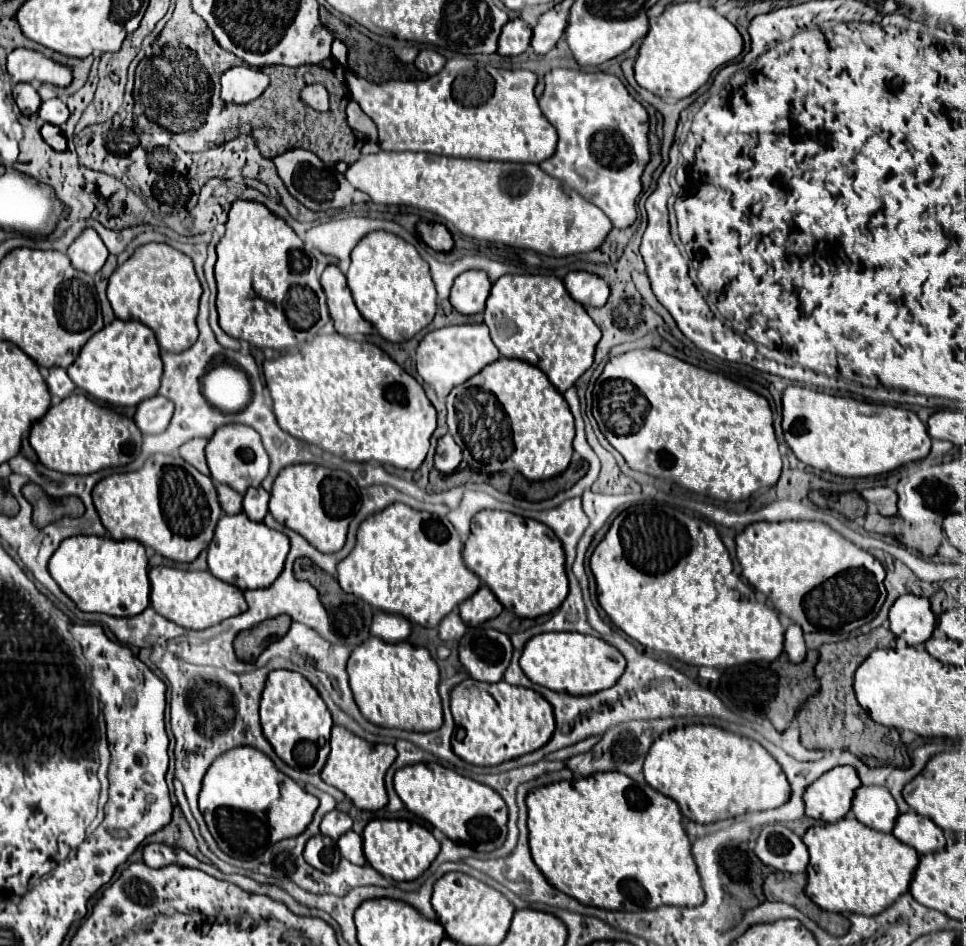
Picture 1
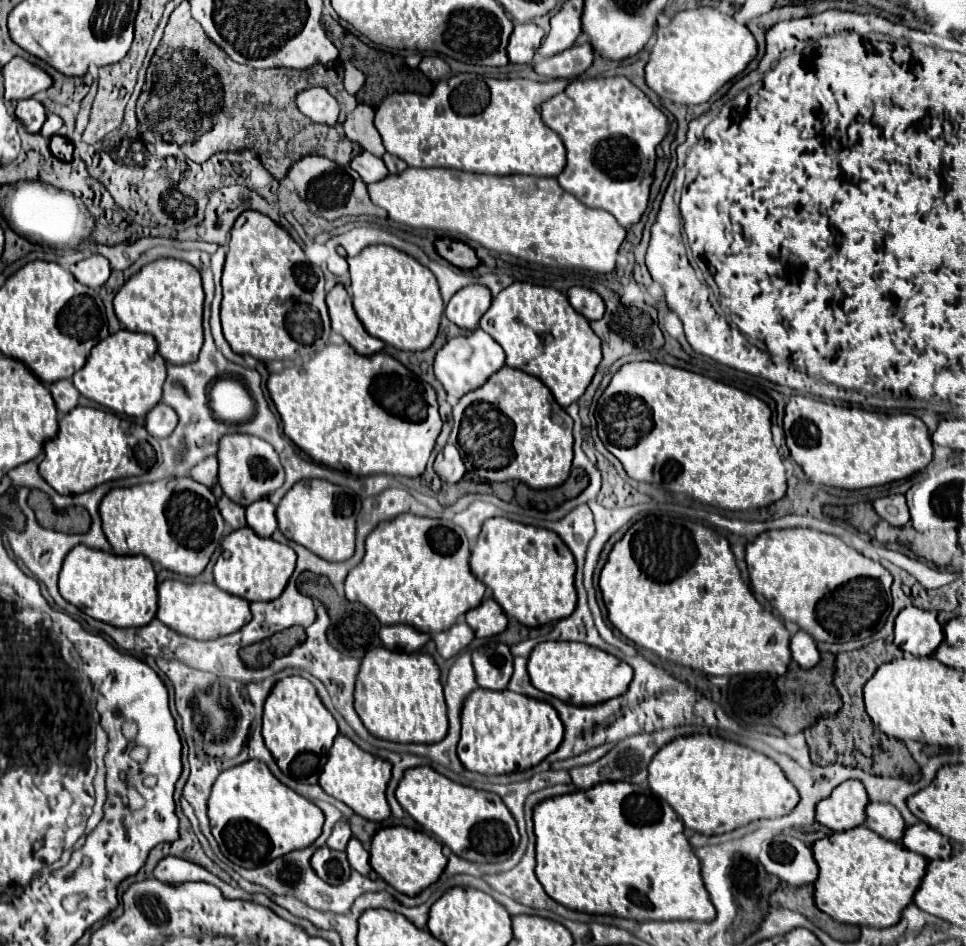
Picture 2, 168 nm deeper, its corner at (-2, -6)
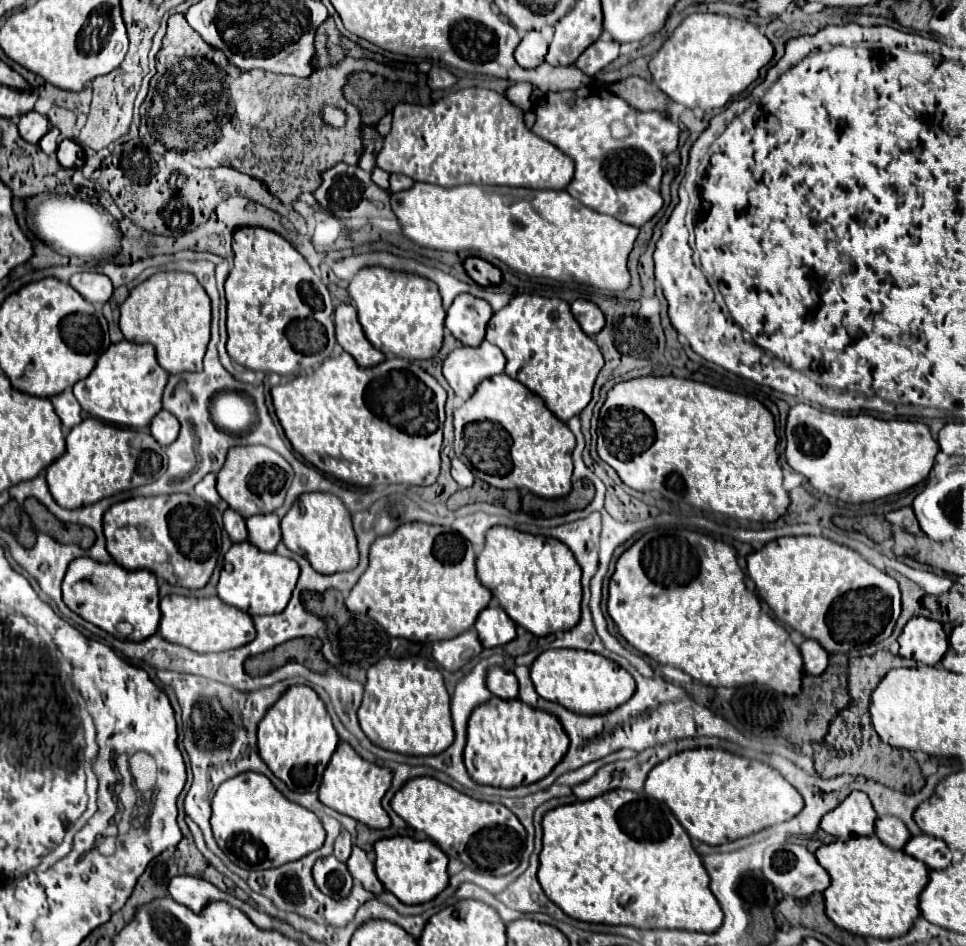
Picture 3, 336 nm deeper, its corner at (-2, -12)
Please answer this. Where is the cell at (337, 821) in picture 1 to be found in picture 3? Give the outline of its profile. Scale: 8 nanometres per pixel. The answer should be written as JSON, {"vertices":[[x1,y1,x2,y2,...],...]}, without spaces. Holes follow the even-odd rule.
{"vertices":[[341,830,339,838,335,840,335,856,341,860,341,862,347,862,347,858,351,856,351,848,353,848,353,840,351,840,351,834,347,830]]}

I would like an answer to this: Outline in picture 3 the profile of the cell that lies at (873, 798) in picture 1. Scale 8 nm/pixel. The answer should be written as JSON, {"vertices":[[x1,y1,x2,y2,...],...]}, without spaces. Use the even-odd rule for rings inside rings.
{"vertices":[[879,816,875,822,875,834,881,838,881,842,885,842,893,850,903,850,903,846,911,838,903,822,893,816]]}

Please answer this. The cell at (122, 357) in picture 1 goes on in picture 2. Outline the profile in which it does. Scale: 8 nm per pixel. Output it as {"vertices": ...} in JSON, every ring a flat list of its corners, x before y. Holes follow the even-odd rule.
{"vertices":[[125,328,101,340,91,350,87,364,73,374,73,384,85,398,127,416,145,416,161,400,163,382,165,360,157,352,155,338]]}

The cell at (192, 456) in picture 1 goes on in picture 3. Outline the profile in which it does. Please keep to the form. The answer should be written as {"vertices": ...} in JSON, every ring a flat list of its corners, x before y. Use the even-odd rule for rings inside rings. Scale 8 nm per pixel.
{"vertices":[[207,474,197,486,195,486,195,494,199,496,199,498,203,498,205,502,209,502,209,504,213,504,213,506,217,506,219,510,225,510,225,502,223,502,223,498,217,494,217,490,215,490,215,474]]}

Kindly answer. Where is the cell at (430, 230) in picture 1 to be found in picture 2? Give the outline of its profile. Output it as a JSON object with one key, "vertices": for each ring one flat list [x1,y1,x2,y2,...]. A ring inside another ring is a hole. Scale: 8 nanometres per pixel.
{"vertices":[[437,238,435,250,441,258,445,258,449,264,453,264,457,268,475,268,479,264,473,248,467,246,465,242,459,242,459,240]]}

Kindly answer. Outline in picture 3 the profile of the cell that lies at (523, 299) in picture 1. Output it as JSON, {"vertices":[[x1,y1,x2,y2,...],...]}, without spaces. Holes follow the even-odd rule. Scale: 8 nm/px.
{"vertices":[[529,294,515,296,489,320,487,340,505,354,505,374,539,394,561,422,577,416,589,404,595,378,603,368,603,354,581,330,565,300]]}

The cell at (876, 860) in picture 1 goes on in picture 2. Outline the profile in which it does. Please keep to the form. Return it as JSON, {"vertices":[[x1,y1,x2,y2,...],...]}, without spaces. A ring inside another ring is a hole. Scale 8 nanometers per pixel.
{"vertices":[[863,824,821,838,811,850,819,866,819,878,815,882,817,908,837,922,857,926,893,926,901,918,903,908,913,900,927,866,921,854,873,834]]}

